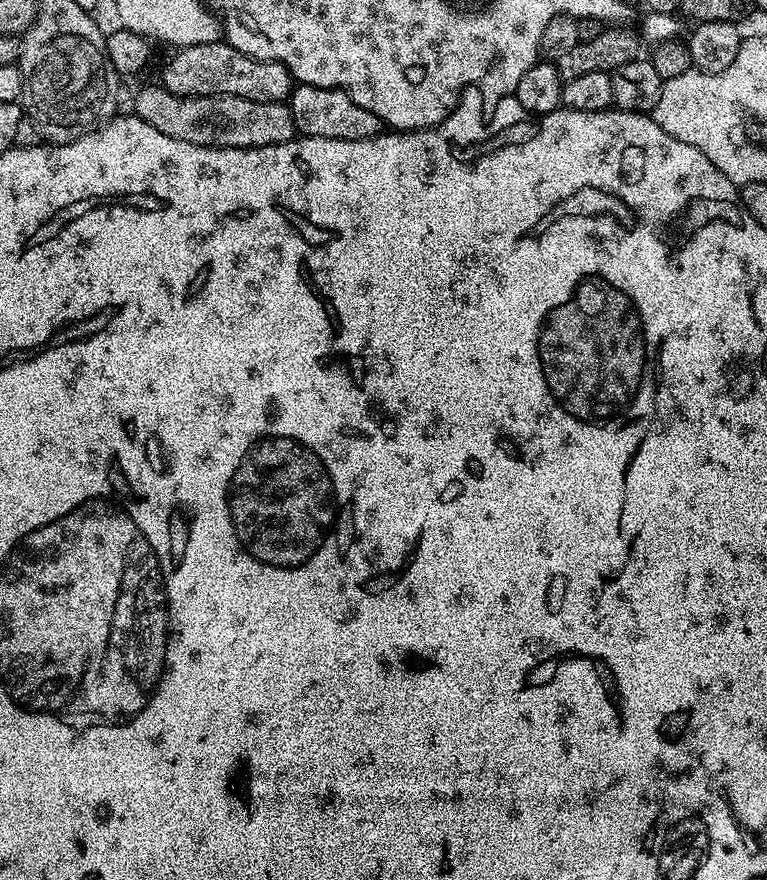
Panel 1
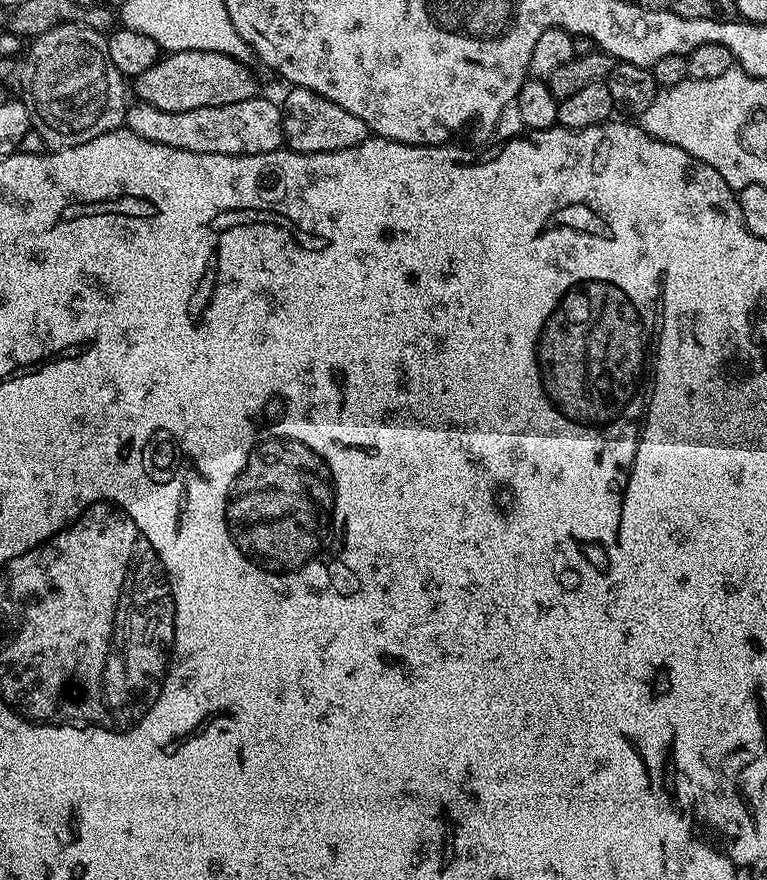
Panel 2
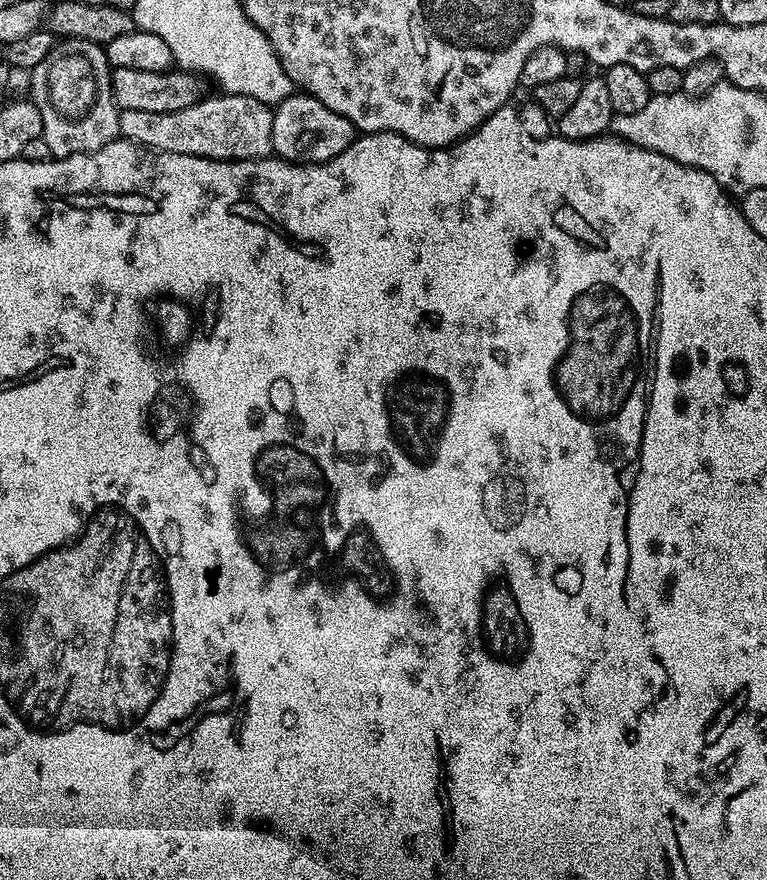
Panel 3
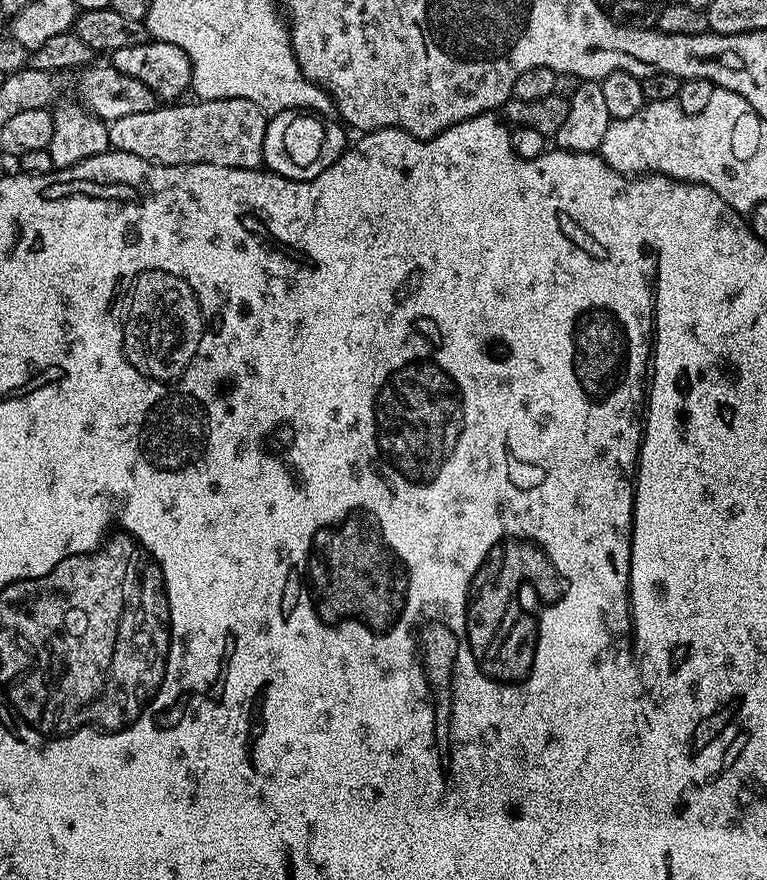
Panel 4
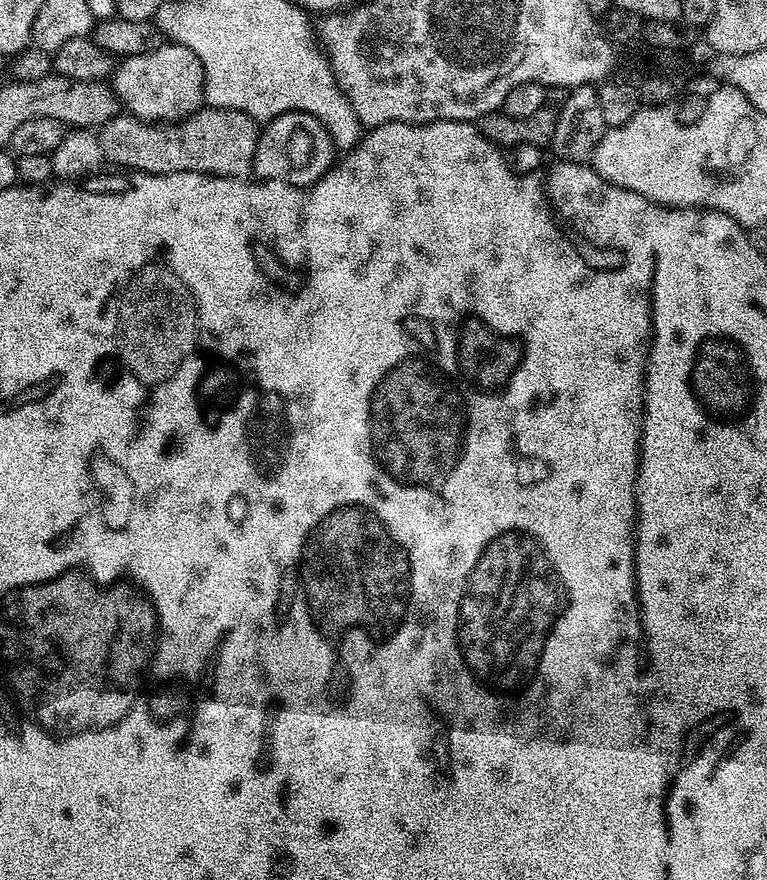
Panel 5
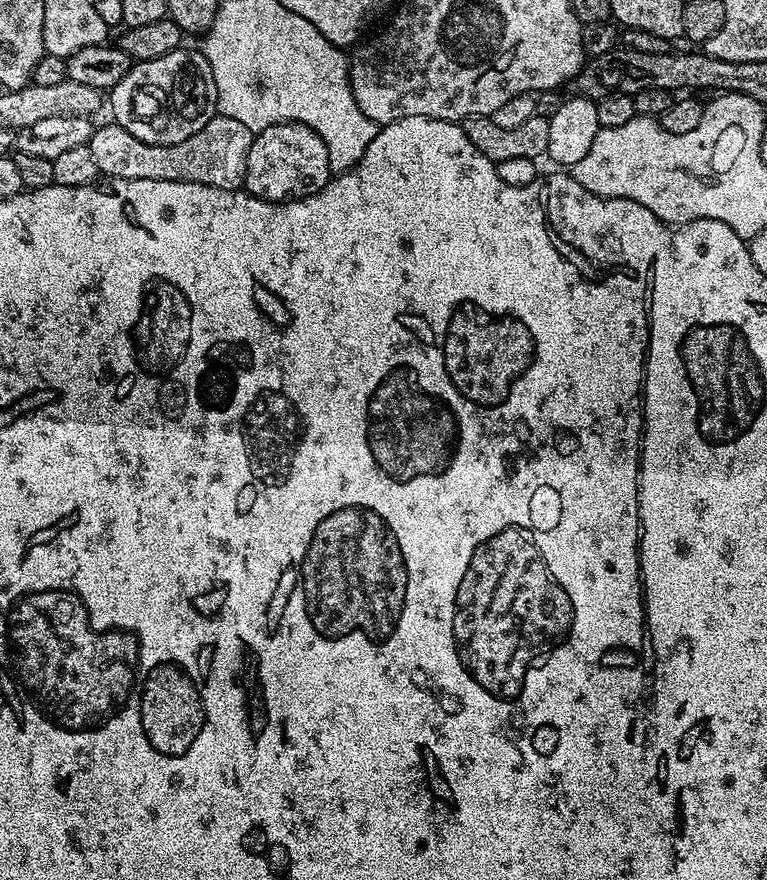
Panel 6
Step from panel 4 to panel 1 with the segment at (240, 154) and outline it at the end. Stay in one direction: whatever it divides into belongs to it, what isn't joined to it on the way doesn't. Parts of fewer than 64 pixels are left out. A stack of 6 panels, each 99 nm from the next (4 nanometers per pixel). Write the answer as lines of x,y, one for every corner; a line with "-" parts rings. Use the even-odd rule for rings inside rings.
156,82
137,94
134,115
142,118
142,122
150,122
154,130
162,130
162,134
170,134
170,138
178,138
182,142
194,142
198,146
207,148
261,148
290,142
298,136
294,126
294,114
287,103
250,102
246,98
233,96
175,96

